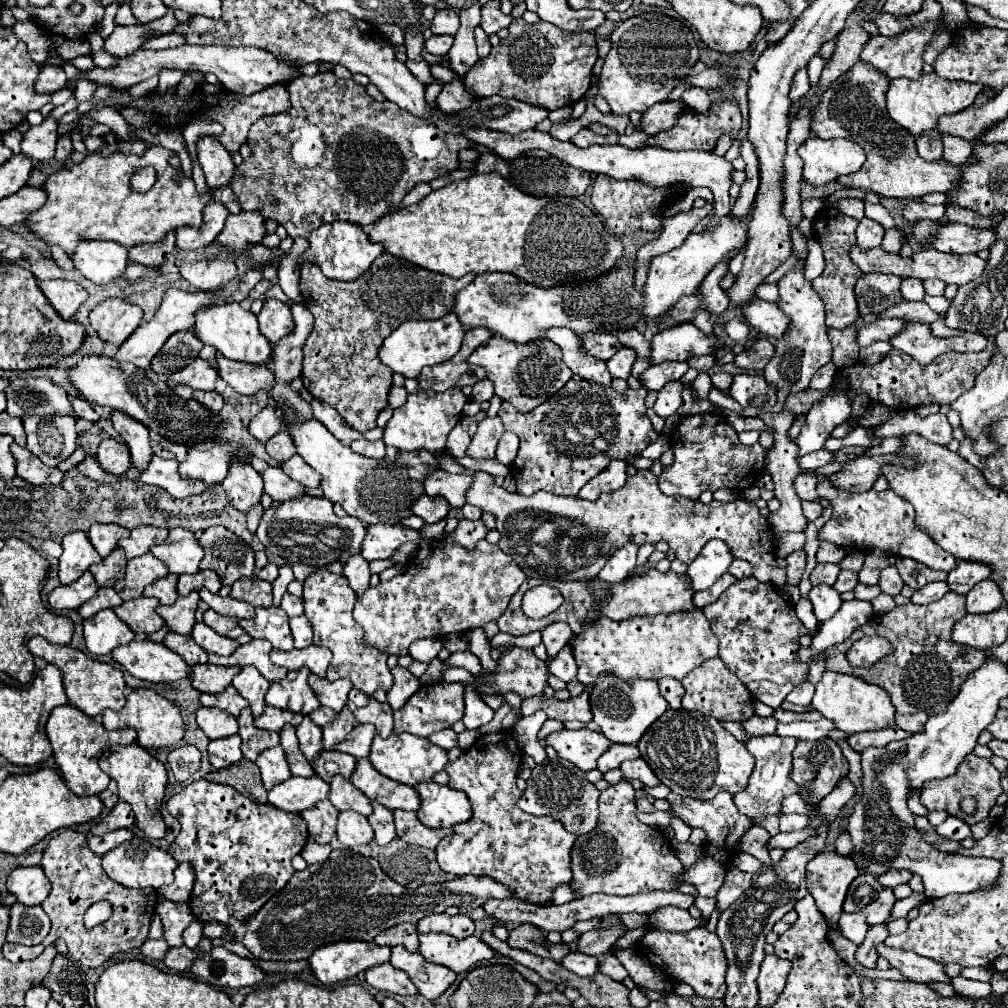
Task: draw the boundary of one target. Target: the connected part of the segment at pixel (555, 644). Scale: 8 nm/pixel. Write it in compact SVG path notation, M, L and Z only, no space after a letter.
M563 622L549 624L547 628L541 630L541 634L543 634L543 644L547 648L549 658L553 658L567 644L567 640L573 636L571 628L567 628L567 624L563 624Z

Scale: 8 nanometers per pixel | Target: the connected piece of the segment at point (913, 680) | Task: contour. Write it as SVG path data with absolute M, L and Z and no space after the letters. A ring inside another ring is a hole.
M947 592L941 600L919 606L919 604L905 604L897 606L895 610L883 614L883 616L873 616L867 624L859 626L843 644L831 646L825 652L829 654L827 658L827 668L837 670L843 674L855 674L865 678L867 682L873 682L887 690L891 696L891 704L895 706L895 720L901 730L907 732L921 732L925 722L947 710L951 700L957 696L963 680L979 670L983 662L987 660L985 652L979 652L975 648L967 648L963 644L955 644L951 640L951 628L967 614L965 606L965 596ZM863 636L883 636L891 642L893 654L883 656L883 660L875 662L871 668L855 668L847 662L847 652L853 642L857 642Z

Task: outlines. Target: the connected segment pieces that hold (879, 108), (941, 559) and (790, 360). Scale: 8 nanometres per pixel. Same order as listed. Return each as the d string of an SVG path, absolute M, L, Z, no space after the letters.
M859 60L851 72L845 72L831 88L827 88L819 104L811 112L811 133L825 140L833 138L853 139L865 149L867 160L859 172L839 176L839 184L845 188L861 188L871 190L879 196L899 198L899 200L915 200L929 192L949 194L959 184L959 172L963 172L963 164L951 164L945 158L935 162L925 162L915 148L915 138L903 130L903 126L895 124L895 120L885 110L885 92L889 88L889 78L879 72L879 68L871 68L871 64L863 64Z
M827 478L819 482L817 490L821 498L827 498L833 504L831 520L819 530L821 540L833 542L843 548L859 548L865 552L877 548L883 552L891 552L895 556L907 556L933 570L949 572L957 566L957 558L939 548L939 544L935 544L935 540L931 540L931 536L927 536L927 532L923 532L915 524L913 506L907 504L907 500L903 500L901 496L897 496L893 490L887 488L883 492L867 490L861 494L849 494L835 490Z
M803 264L795 270L787 272L779 282L779 308L791 318L791 328L775 342L775 356L763 370L767 384L771 384L777 392L803 392L813 374L831 360L831 342L827 340L827 326L825 326L825 308L811 282L803 276Z

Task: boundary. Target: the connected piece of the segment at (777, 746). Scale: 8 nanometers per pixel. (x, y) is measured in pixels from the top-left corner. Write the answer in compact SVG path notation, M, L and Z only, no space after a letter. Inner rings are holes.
M767 734L767 736L751 736L747 740L747 750L755 750L755 768L753 774L749 776L749 784L743 792L733 796L733 802L741 814L747 818L765 818L769 814L777 814L781 810L781 802L789 794L797 794L799 786L791 780L791 770L793 770L793 750L795 750L797 740L795 738L783 738L777 734Z

